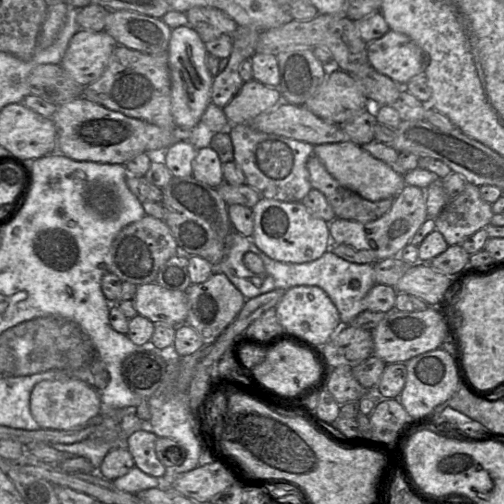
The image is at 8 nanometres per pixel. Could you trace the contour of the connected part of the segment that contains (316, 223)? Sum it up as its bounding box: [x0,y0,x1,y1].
[251,197,330,263]

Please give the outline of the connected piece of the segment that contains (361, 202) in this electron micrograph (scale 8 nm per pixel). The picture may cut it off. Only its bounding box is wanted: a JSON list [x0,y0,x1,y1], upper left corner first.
[307,155,395,223]

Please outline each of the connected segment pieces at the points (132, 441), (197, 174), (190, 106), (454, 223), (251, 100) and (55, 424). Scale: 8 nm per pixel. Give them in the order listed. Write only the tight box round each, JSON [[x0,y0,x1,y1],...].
[[125,430,166,477],[192,138,224,188],[168,25,213,130],[435,183,493,246],[222,79,282,125],[30,380,101,430]]

